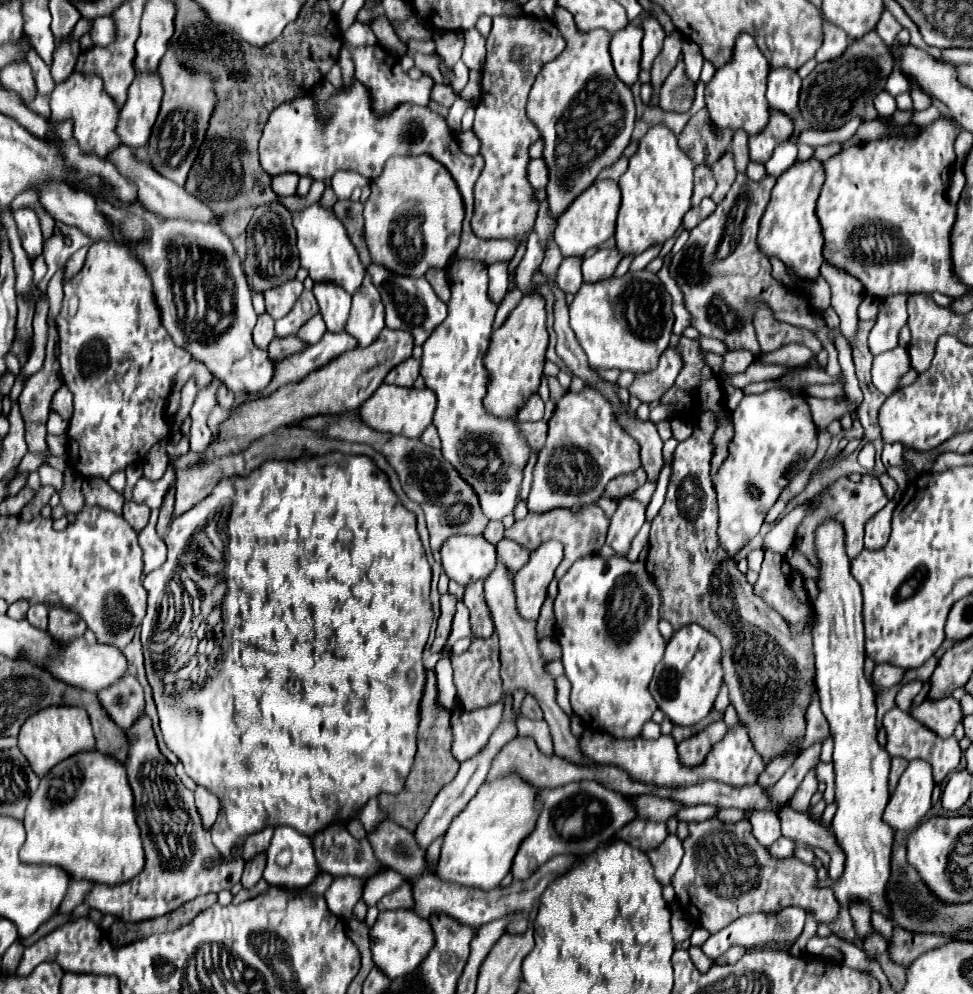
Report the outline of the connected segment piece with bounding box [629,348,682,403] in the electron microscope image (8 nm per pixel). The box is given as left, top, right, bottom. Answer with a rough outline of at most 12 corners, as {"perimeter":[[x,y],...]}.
{"perimeter":[[668,348],[656,370],[638,374],[629,387],[641,402],[653,402],[674,384],[682,368]]}

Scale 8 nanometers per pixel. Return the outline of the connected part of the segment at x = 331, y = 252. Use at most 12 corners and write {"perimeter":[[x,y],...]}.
{"perimeter":[[320,204],[294,214],[300,266],[314,282],[360,290],[366,270]]}

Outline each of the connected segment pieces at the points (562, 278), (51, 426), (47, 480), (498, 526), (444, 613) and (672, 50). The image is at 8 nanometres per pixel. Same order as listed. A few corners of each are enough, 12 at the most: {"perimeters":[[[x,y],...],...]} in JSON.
{"perimeters":[[[568,256],[558,268],[558,286],[576,294],[582,284],[582,256]],[[50,410],[48,434],[66,434],[64,422],[56,410]],[[48,464],[38,468],[42,484],[62,486],[62,472]],[[490,521],[483,536],[497,545],[504,539],[501,521]],[[452,594],[440,596],[440,618],[432,652],[446,644],[456,610]],[[678,30],[666,36],[664,48],[654,60],[652,104],[658,92],[676,66],[682,52],[682,34]]]}

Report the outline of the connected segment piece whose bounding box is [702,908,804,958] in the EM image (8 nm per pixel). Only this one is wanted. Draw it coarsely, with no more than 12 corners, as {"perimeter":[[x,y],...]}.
{"perimeter":[[802,908],[740,916],[702,946],[718,958],[736,944],[790,946],[804,928]]}

